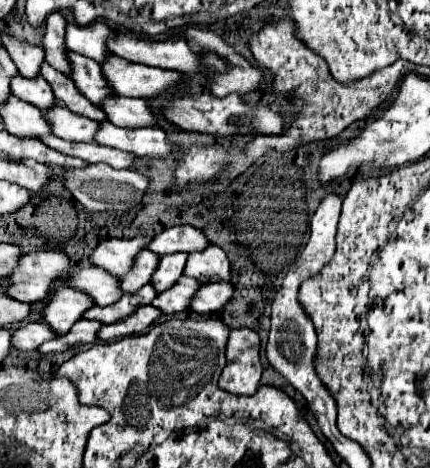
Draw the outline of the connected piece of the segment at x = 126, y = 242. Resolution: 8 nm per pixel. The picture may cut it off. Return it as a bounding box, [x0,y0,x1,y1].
[88,237,150,277]

